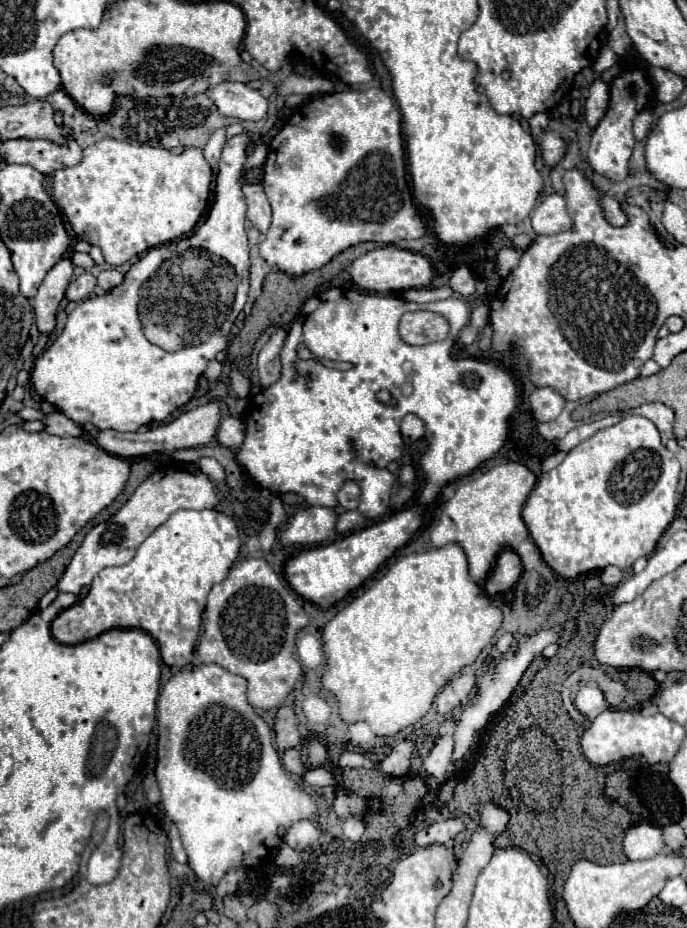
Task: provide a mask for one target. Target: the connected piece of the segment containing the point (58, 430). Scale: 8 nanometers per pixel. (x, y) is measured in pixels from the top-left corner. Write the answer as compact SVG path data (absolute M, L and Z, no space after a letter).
M51 413L45 419L45 431L59 435L59 437L81 437L85 433L85 429L81 425L75 425L71 419L67 419L63 413Z

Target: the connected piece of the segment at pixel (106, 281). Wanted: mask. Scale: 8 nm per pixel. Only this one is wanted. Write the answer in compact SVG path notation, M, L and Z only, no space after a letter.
M103 269L99 275L97 275L97 285L105 291L117 287L119 283L123 281L123 273L117 271L117 269Z

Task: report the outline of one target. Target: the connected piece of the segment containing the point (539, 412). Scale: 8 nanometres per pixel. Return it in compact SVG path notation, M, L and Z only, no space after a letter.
M535 389L529 395L529 409L533 413L533 419L539 423L547 423L557 419L557 415L563 411L563 397L555 389Z

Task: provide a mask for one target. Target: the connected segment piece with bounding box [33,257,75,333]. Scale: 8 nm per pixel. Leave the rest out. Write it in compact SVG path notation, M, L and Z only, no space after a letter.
M63 257L43 279L35 295L35 319L41 333L51 333L55 327L55 313L65 295L65 289L73 277L75 265L71 259Z

